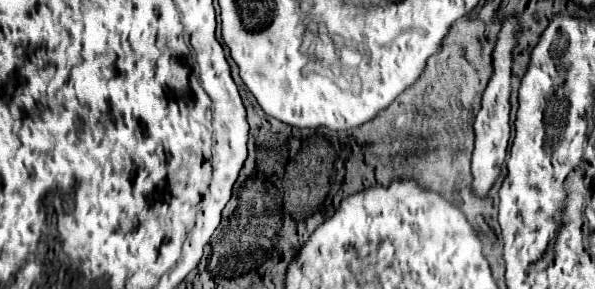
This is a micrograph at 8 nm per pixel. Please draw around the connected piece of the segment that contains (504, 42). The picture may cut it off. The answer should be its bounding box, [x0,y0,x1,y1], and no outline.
[471,18,519,198]

